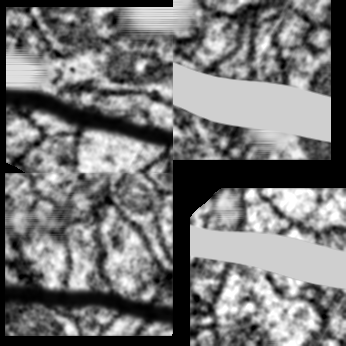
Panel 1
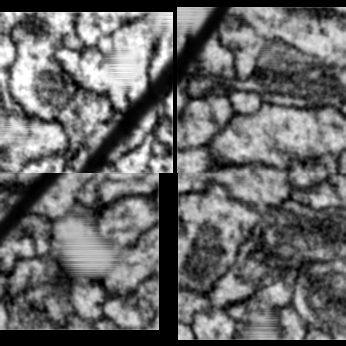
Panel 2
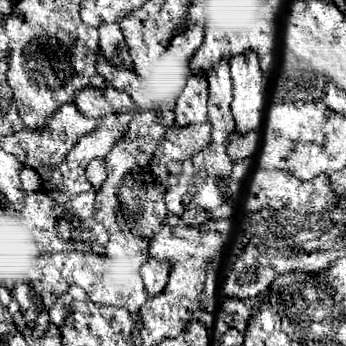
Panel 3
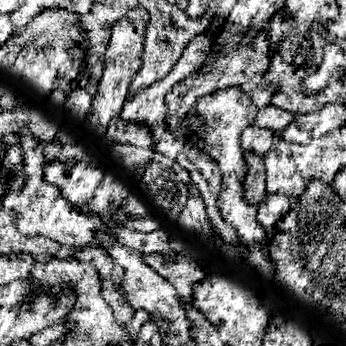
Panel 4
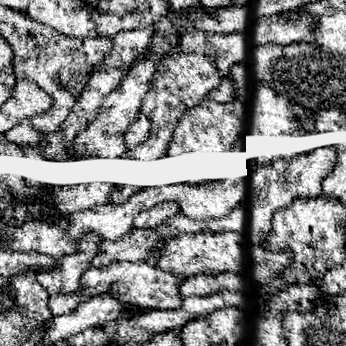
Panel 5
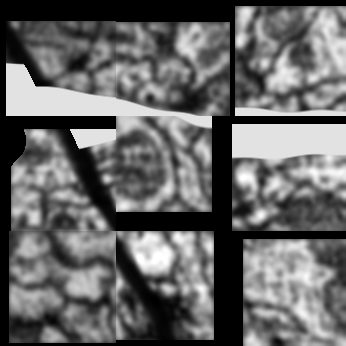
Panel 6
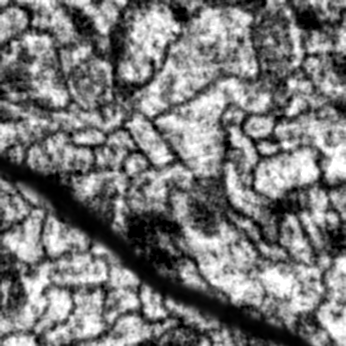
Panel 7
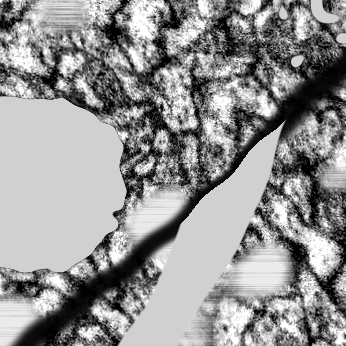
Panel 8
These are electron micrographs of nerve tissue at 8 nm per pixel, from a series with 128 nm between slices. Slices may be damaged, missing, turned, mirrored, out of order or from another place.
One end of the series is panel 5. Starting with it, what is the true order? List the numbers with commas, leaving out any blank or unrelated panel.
5, 2, 3, 1, 7, 8, 4, 6

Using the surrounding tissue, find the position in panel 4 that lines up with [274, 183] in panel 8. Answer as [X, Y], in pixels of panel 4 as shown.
[252, 215]

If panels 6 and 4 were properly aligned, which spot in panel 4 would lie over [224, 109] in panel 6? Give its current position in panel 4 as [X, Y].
[225, 121]

